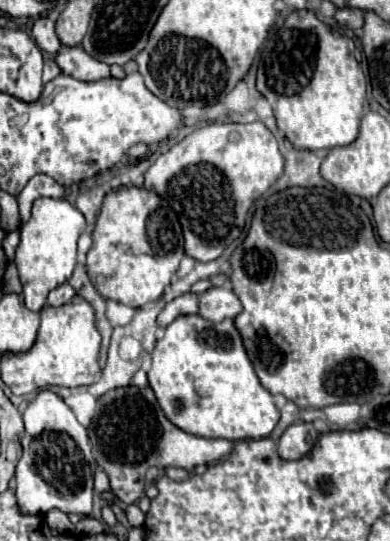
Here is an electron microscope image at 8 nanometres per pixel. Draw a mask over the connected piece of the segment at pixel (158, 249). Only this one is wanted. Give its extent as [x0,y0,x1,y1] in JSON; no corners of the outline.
[88,187,184,309]

